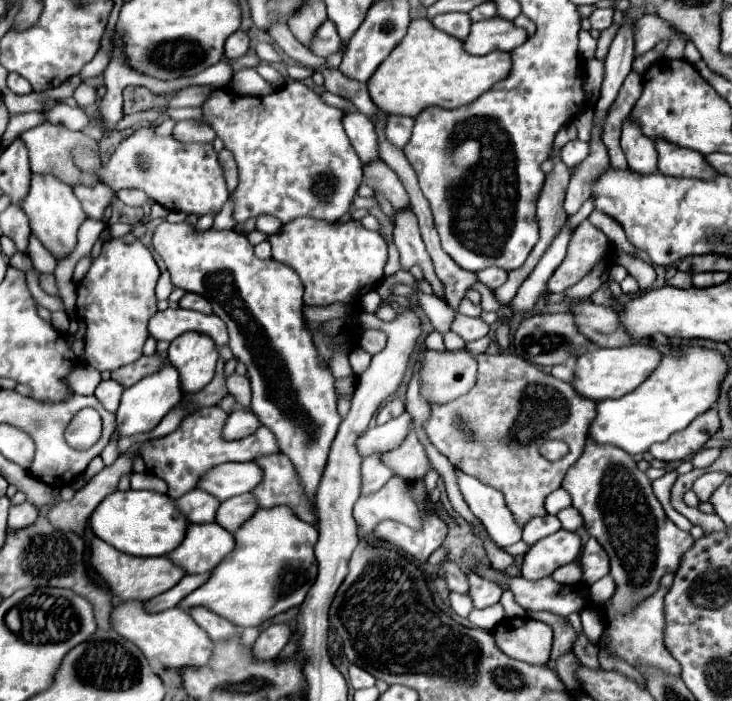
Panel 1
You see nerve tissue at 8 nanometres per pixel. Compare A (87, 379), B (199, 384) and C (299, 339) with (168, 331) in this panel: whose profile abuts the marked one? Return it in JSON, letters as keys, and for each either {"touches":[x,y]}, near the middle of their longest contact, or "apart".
{"A":"apart","B":{"touches":[199,333]},"C":{"touches":[225,325]}}

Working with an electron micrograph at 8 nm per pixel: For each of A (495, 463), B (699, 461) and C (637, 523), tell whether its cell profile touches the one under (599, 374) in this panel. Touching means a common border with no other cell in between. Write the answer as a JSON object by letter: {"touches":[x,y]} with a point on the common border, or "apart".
{"A":{"touches":[581,395]},"B":"apart","C":"apart"}

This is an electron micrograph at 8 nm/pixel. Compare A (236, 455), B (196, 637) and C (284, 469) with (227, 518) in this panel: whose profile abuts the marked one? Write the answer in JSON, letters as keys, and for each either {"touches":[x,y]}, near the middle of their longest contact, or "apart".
{"A":"apart","B":"apart","C":{"touches":[254,499]}}

